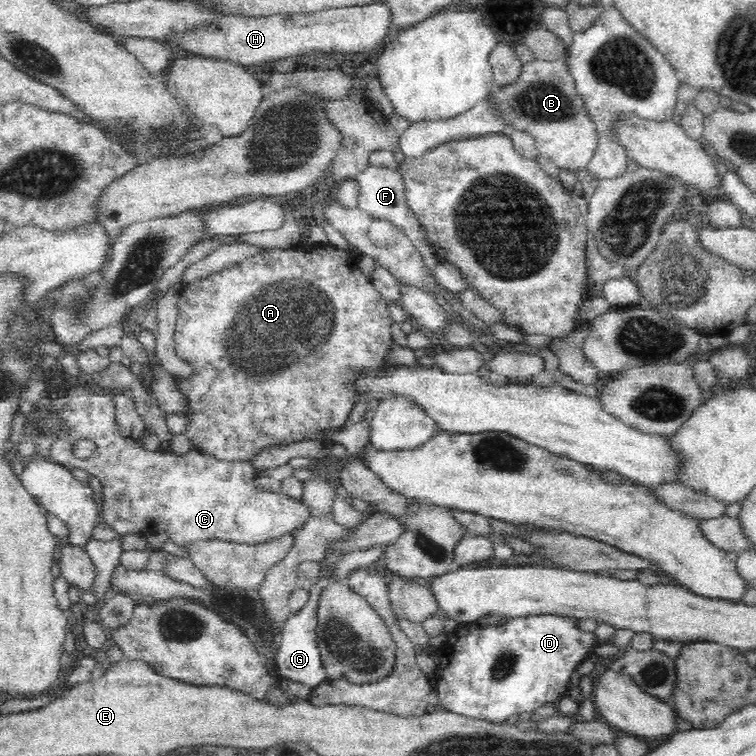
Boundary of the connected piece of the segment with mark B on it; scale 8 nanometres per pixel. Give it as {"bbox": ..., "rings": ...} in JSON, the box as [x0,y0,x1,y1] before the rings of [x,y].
{"bbox":[487,56,598,171],"rings":[[[565,56],[545,61],[533,59],[522,63],[519,77],[510,84],[494,85],[487,96],[493,112],[501,114],[509,131],[520,130],[534,137],[540,154],[560,169],[571,171],[586,170],[592,154],[598,146],[597,127],[590,118],[589,111],[578,93],[576,83]]]}

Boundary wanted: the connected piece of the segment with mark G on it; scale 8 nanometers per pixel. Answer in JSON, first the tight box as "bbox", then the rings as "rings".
{"bbox":[275,549,344,688],"rings":[[[330,549],[325,551],[324,556],[319,561],[319,564],[323,566],[323,575],[308,591],[308,602],[306,606],[300,612],[291,615],[286,620],[284,630],[282,630],[282,634],[280,635],[278,654],[276,654],[275,658],[275,666],[280,678],[288,678],[292,683],[302,683],[312,688],[328,679],[326,667],[322,665],[322,659],[320,658],[318,633],[316,633],[316,628],[318,628],[318,600],[320,600],[322,592],[330,584],[338,581],[336,579],[336,572],[338,572],[338,564],[344,560],[344,555],[344,551],[330,551]]]}

